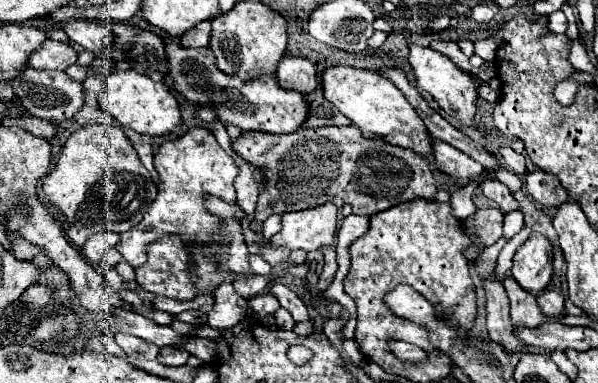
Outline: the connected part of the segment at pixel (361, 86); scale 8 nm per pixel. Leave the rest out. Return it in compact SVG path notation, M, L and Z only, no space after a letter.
M332 65L322 71L322 91L324 97L352 121L352 125L360 127L364 137L382 137L392 141L392 145L412 149L424 155L432 163L432 167L438 169L430 153L428 131L422 119L418 117L416 109L406 101L406 97L400 93L400 89L396 89L384 75L370 69Z

